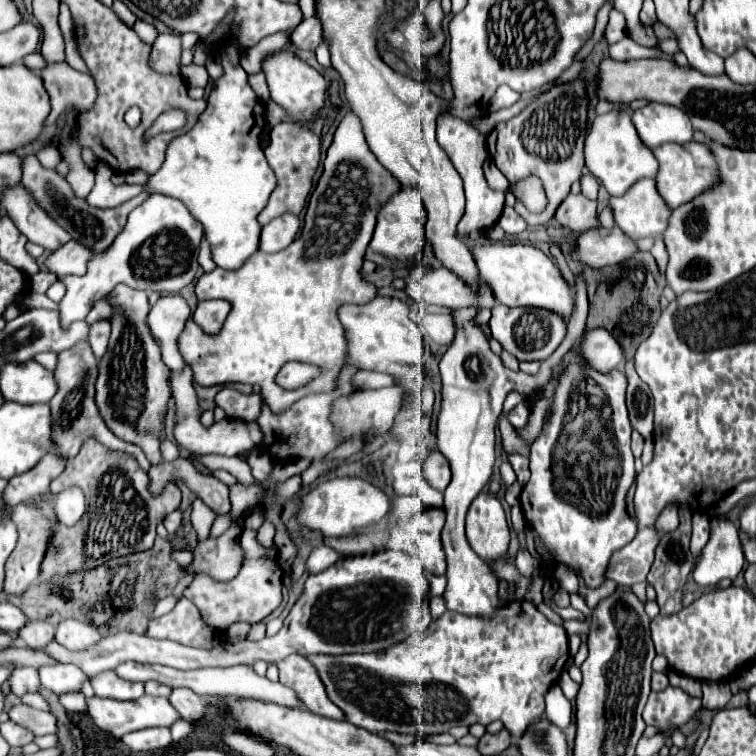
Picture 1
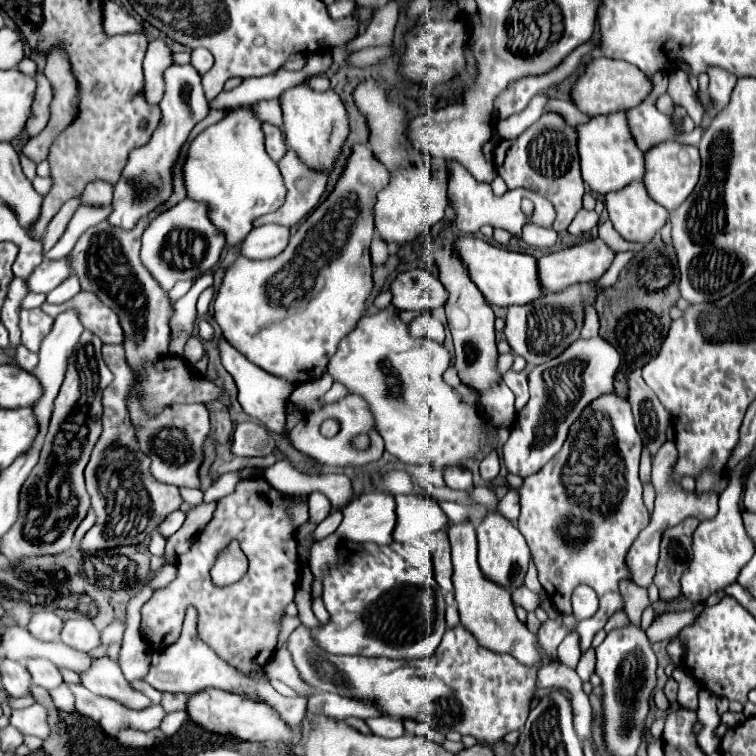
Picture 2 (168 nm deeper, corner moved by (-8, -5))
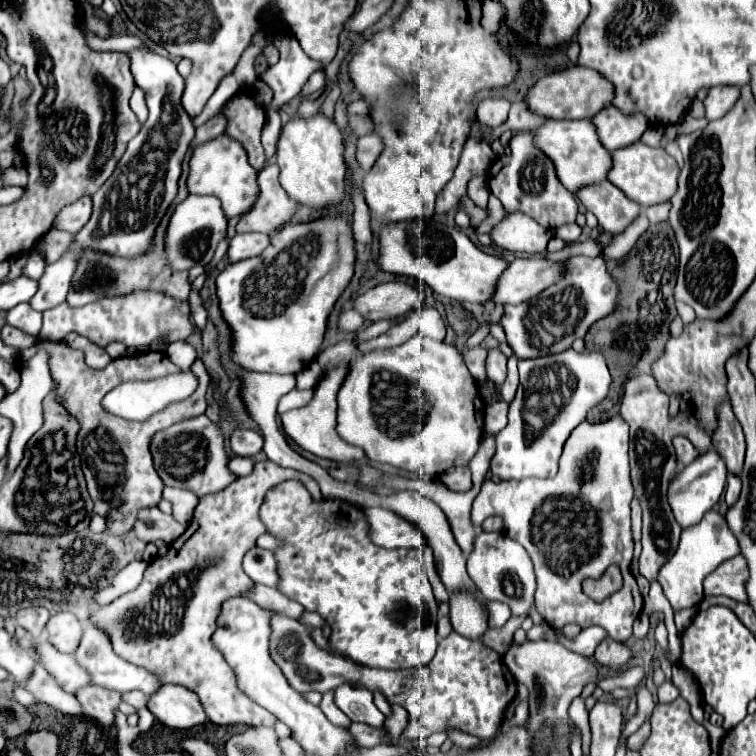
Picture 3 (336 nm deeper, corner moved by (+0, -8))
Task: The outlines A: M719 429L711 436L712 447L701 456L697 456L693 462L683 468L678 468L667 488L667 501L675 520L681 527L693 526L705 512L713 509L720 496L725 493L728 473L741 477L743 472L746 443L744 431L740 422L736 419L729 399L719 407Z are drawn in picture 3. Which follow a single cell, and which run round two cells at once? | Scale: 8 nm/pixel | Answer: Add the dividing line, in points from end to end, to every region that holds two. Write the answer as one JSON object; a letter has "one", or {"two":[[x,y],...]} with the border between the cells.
{"A":{"two":[[712,447],[723,457],[726,469],[729,472]]}}

